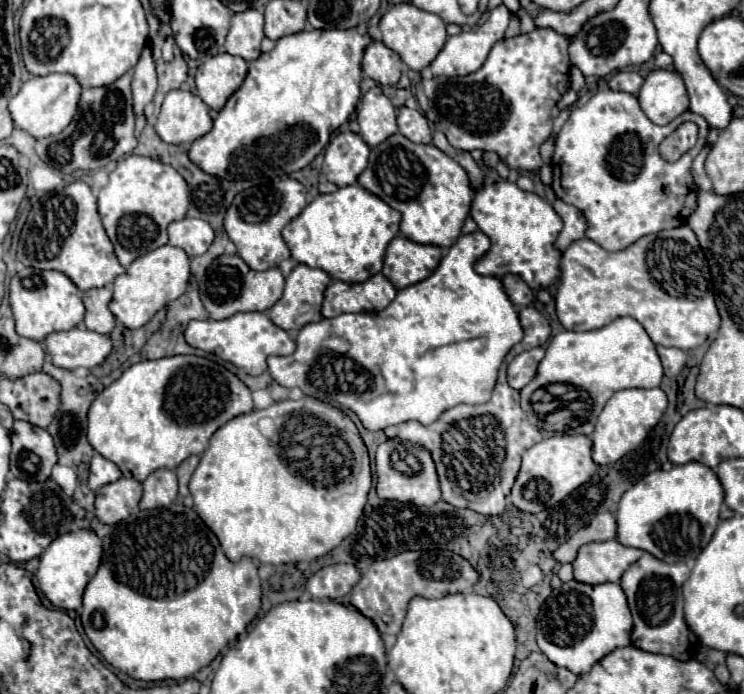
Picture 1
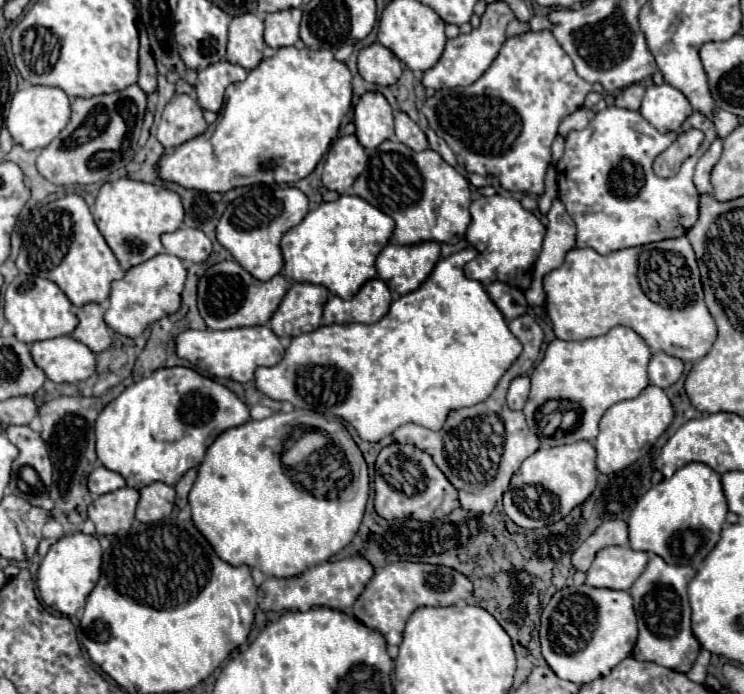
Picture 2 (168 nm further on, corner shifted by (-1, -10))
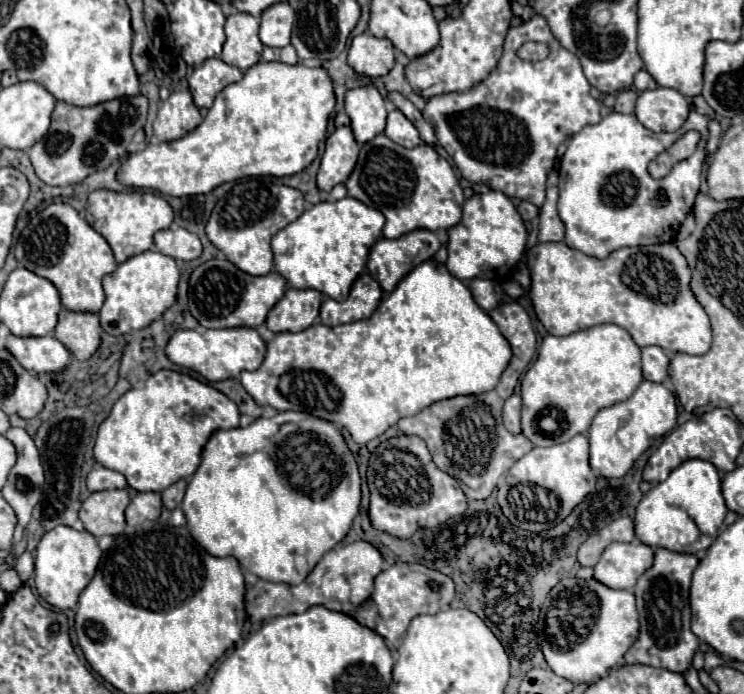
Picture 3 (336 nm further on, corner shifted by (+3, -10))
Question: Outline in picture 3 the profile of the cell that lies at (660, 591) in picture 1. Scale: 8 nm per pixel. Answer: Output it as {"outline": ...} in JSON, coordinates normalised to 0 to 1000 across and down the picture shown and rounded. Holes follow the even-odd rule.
{"outline":[[[880,790],[878,816],[856,836],[853,862],[862,885],[862,914],[856,925],[843,937],[843,957],[870,957],[897,963],[902,968],[921,968],[929,960],[929,948],[940,934],[937,916],[929,911],[929,876],[926,844],[929,827],[937,816],[934,798],[913,798],[897,790]]]}

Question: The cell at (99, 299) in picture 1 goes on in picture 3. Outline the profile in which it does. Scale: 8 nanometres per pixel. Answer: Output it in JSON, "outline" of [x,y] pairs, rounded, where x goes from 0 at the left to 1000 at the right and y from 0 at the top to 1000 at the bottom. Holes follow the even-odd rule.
{"outline":[[[82,447],[71,484],[87,496],[87,501],[103,519],[120,519],[136,496],[136,467],[128,452]]]}

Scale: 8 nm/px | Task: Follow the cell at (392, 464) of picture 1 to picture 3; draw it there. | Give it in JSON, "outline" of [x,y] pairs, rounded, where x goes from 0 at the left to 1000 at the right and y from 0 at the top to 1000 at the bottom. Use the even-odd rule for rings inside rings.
{"outline":[[[534,625],[515,634],[496,660],[493,697],[499,706],[496,749],[501,761],[531,775],[552,775],[563,761],[585,761],[628,735],[628,715],[617,695],[590,677],[563,628]]]}

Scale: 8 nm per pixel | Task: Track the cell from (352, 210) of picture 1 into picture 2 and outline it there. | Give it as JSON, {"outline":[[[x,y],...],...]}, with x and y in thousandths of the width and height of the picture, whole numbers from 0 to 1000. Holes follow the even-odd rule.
{"outline":[[[461,280],[450,291],[431,291],[405,323],[380,337],[383,398],[397,406],[426,406],[456,429],[474,429],[493,403],[507,398],[504,375],[526,349],[528,331],[528,314],[477,280]]]}

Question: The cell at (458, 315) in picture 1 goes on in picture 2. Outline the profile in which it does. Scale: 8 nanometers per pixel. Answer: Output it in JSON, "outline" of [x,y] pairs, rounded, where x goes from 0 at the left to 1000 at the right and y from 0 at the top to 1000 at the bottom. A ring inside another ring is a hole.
{"outline":[[[625,357],[590,375],[582,395],[558,421],[534,429],[517,458],[504,467],[445,467],[394,487],[375,524],[345,530],[345,559],[367,576],[391,579],[397,588],[456,599],[493,637],[509,637],[550,608],[593,620],[603,594],[657,573],[671,545],[703,504],[652,412],[625,398],[622,386],[638,369],[644,369],[638,357]]]}

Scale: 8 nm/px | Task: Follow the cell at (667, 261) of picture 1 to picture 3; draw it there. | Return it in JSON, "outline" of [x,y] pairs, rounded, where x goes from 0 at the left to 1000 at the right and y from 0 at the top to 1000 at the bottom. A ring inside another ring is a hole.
{"outline":[[[759,349],[719,352],[706,366],[706,380],[714,392],[711,429],[722,461],[741,484],[762,484],[802,467],[829,467],[840,473],[856,499],[888,499],[897,507],[948,510],[956,499],[956,467],[926,418],[926,383],[905,352],[835,357],[813,375],[794,372],[778,360],[765,357]]]}

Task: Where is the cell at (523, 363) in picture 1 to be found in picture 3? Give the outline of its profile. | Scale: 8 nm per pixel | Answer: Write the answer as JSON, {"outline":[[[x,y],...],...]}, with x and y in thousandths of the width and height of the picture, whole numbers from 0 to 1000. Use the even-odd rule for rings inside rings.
{"outline":[[[687,571],[679,585],[676,585],[676,611],[687,625],[700,625],[700,611],[698,611],[698,599],[700,599],[700,573],[698,571]]]}

